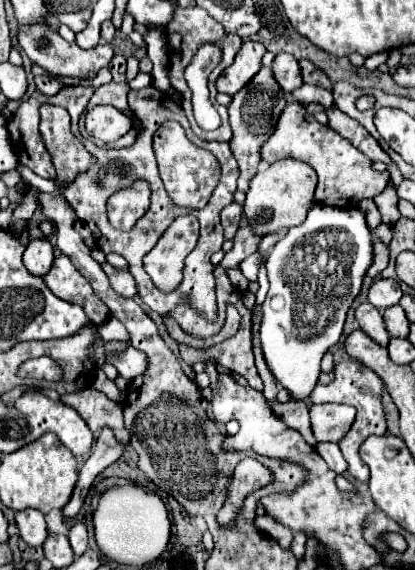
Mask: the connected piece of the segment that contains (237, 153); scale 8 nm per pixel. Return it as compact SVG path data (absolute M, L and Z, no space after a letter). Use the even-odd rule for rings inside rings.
M262 67L260 73L258 73L244 89L240 89L240 93L234 95L234 99L232 99L230 107L228 107L230 125L232 125L232 131L234 131L234 137L232 137L232 141L230 141L230 149L232 149L232 153L234 153L234 157L236 157L238 165L240 165L238 189L240 189L242 193L248 191L248 183L250 183L250 179L256 175L256 169L258 169L258 163L260 163L260 147L262 147L264 141L270 137L270 133L272 133L272 129L274 129L276 115L279 115L287 105L284 93L280 91L282 90L276 82L276 79L274 79L274 75L272 75L272 69ZM260 101L266 103L268 109L262 109L264 105L260 105ZM258 111L270 111L270 115L264 115L266 119L262 119L262 121L266 121L266 127L260 125L260 119L254 117Z

